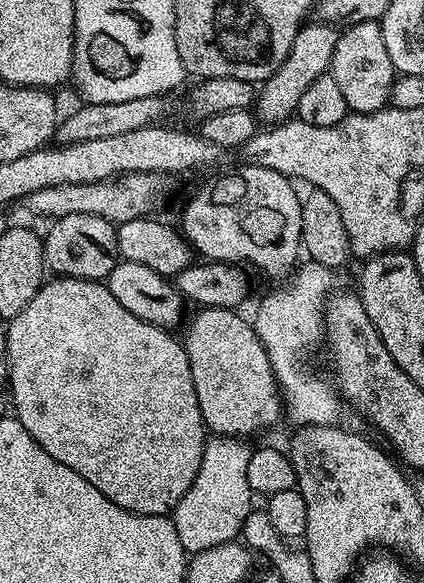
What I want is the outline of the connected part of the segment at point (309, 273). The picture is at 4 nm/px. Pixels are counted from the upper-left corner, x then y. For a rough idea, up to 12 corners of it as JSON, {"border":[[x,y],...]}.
{"border":[[302,260],[257,305],[283,413],[335,425],[343,398],[305,366],[338,274]]}

